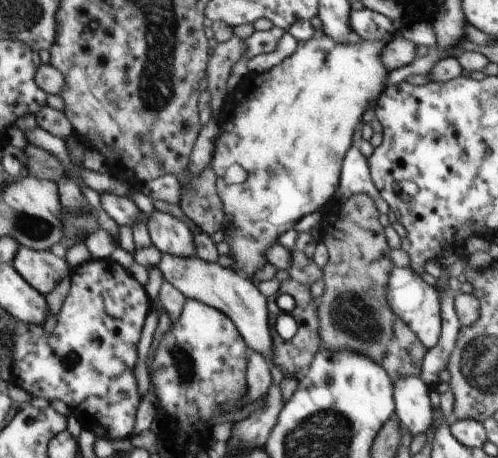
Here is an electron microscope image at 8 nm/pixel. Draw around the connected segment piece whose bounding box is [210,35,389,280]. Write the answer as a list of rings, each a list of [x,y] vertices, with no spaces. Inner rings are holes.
[[[324,35],[322,38],[312,38],[307,41],[300,41],[298,44],[296,53],[285,58],[279,65],[267,70],[266,74],[258,75],[256,82],[254,82],[254,92],[250,96],[245,93],[245,90],[238,88],[227,99],[222,114],[218,116],[217,120],[221,134],[217,138],[210,166],[214,170],[214,173],[216,173],[216,191],[220,192],[224,204],[226,222],[223,230],[226,234],[225,240],[229,244],[228,256],[233,260],[231,269],[234,269],[240,275],[246,274],[244,277],[250,280],[268,262],[266,253],[272,245],[277,244],[276,241],[281,234],[292,230],[296,226],[296,222],[307,214],[316,212],[319,209],[326,209],[327,205],[334,199],[341,177],[343,158],[346,156],[349,148],[354,146],[352,135],[354,134],[354,130],[356,130],[355,126],[360,122],[360,118],[363,118],[364,111],[370,105],[375,104],[381,92],[386,88],[385,80],[389,72],[380,60],[381,50],[386,43],[382,41],[365,41],[358,38],[348,43],[337,43]],[[233,164],[240,166],[242,170],[246,170],[245,182],[238,182],[236,184],[236,182],[232,182],[232,178],[223,178],[226,170]]]

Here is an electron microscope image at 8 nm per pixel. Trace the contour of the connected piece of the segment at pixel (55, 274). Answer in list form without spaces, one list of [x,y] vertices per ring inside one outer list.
[[[22,245],[17,250],[12,266],[32,288],[43,295],[52,292],[71,273],[65,258],[60,258],[51,251],[34,250]]]

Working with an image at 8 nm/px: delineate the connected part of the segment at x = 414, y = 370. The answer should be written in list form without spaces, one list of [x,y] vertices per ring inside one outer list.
[[[366,193],[354,194],[344,206],[338,208],[337,219],[326,223],[320,242],[326,245],[329,262],[322,268],[325,282],[324,294],[318,302],[319,333],[322,347],[337,353],[352,351],[368,357],[378,363],[390,377],[393,384],[407,376],[418,377],[421,374],[423,358],[427,348],[416,336],[416,333],[392,309],[387,301],[387,282],[395,267],[390,259],[391,248],[386,241],[384,227],[378,218],[380,213],[374,205],[373,198]]]

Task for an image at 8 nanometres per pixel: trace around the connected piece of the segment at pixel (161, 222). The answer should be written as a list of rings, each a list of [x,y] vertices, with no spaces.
[[[157,210],[148,220],[151,241],[160,252],[185,259],[197,256],[195,237],[182,220]]]

